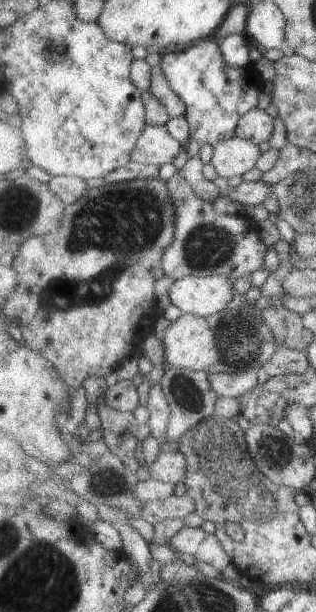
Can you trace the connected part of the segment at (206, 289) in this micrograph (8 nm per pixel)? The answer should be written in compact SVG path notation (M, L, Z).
M224 275L182 277L170 286L169 298L183 314L207 317L223 312L234 303L236 284Z

